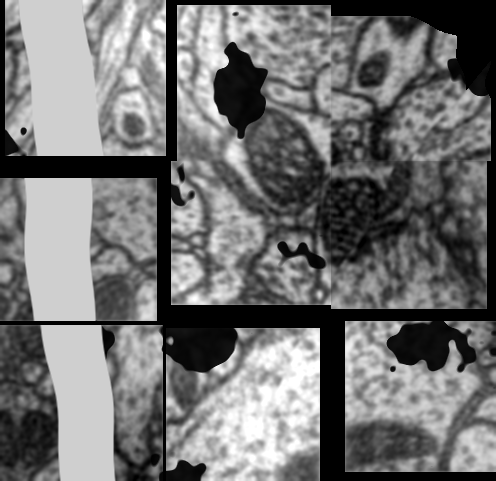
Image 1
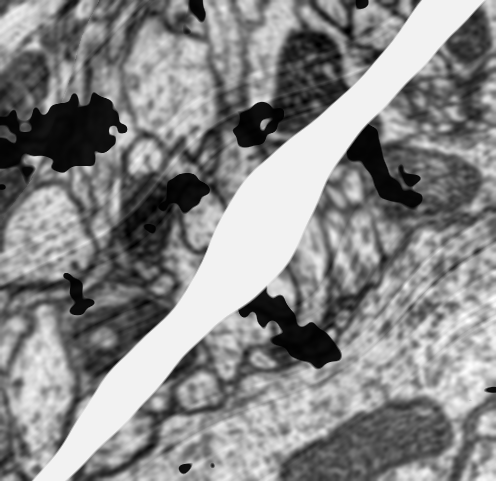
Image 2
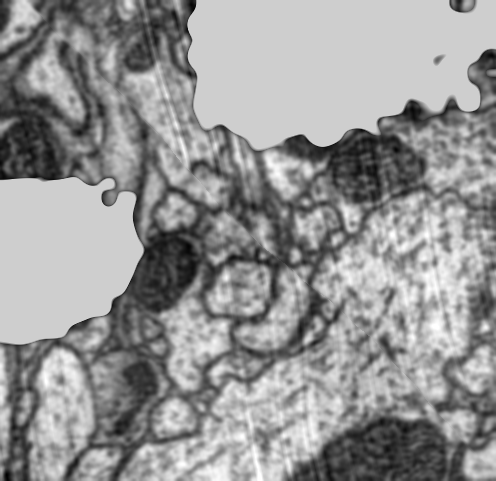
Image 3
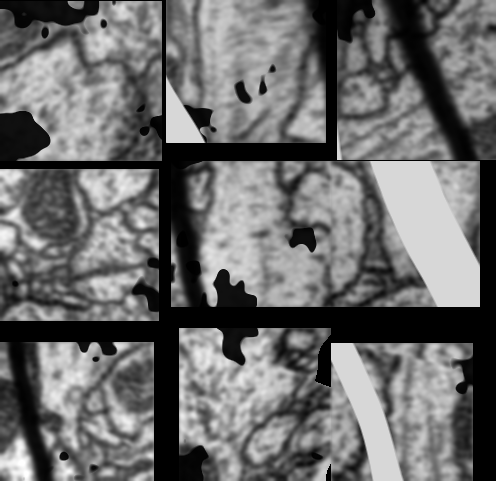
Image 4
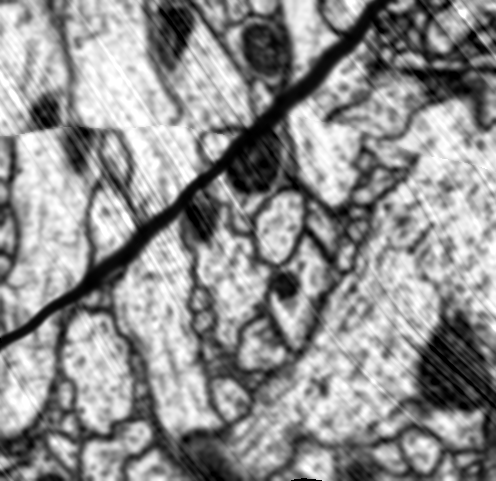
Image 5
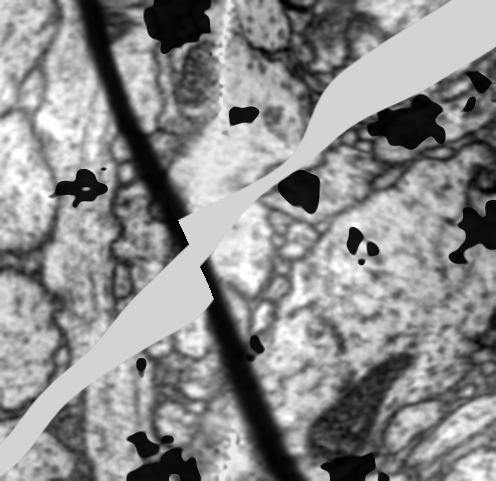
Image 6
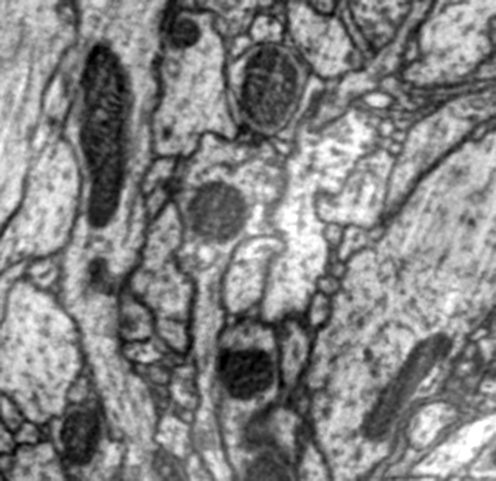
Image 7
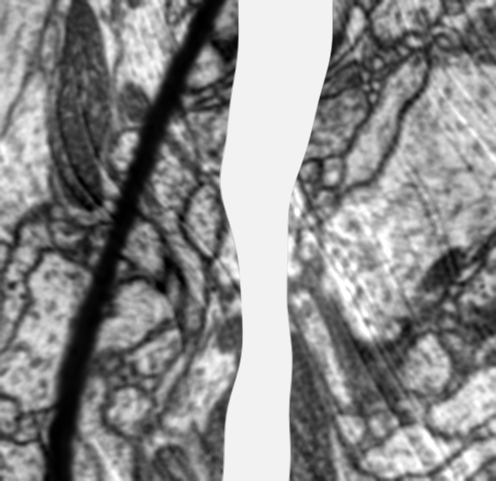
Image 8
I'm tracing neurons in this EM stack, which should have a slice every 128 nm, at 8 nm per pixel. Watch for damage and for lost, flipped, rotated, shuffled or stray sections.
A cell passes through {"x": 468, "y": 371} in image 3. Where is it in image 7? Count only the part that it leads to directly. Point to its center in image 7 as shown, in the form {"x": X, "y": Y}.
{"x": 428, "y": 421}

